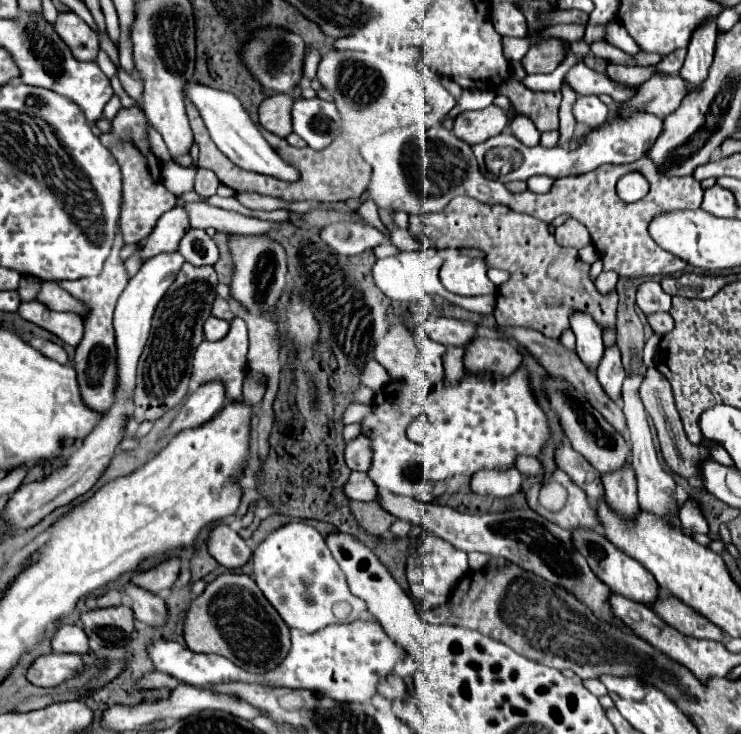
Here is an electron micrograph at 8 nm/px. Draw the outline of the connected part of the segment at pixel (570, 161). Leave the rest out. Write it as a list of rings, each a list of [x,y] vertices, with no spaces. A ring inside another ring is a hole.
[[[616,105],[610,107],[610,117],[608,121],[598,129],[598,131],[592,131],[588,135],[584,135],[584,143],[576,149],[576,151],[568,151],[566,147],[552,147],[552,149],[546,149],[546,147],[526,147],[522,145],[514,135],[510,133],[500,133],[480,145],[474,145],[472,151],[478,159],[478,165],[482,169],[484,175],[486,173],[486,167],[484,167],[484,155],[488,149],[492,147],[498,147],[498,145],[508,145],[508,147],[514,147],[522,153],[524,161],[522,165],[508,173],[508,175],[502,175],[502,177],[496,177],[498,181],[506,183],[506,181],[514,181],[514,179],[530,179],[534,175],[548,175],[548,177],[568,177],[568,175],[582,175],[582,173],[588,173],[592,169],[596,169],[598,165],[604,165],[604,163],[612,163],[612,165],[620,165],[620,163],[632,163],[636,159],[642,159],[648,155],[648,151],[652,149],[652,143],[656,143],[656,139],[660,137],[660,131],[662,131],[662,121],[650,113],[636,113],[632,115],[632,119],[618,119],[618,115],[614,113]]]

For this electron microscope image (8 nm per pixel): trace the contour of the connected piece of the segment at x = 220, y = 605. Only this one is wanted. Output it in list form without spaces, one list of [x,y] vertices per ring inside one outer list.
[[[222,573],[206,585],[204,593],[198,599],[194,599],[190,609],[186,611],[184,641],[190,651],[224,655],[226,659],[236,663],[236,667],[258,675],[260,671],[272,671],[272,667],[276,667],[276,663],[284,661],[284,655],[288,655],[288,647],[290,647],[290,629],[280,619],[280,615],[276,615],[276,611],[272,611],[272,605],[264,599],[264,595],[260,595],[260,589],[256,587],[256,583],[250,575]]]

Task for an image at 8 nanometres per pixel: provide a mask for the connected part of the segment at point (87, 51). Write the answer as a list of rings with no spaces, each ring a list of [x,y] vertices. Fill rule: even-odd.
[[[72,11],[60,13],[56,19],[56,33],[68,45],[72,55],[80,61],[94,61],[100,51],[100,37]]]

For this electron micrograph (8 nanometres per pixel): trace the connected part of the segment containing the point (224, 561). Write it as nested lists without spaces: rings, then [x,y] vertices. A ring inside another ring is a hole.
[[[218,523],[210,529],[210,537],[208,537],[208,553],[224,567],[234,569],[234,567],[242,567],[252,551],[246,545],[246,541],[226,523]]]

